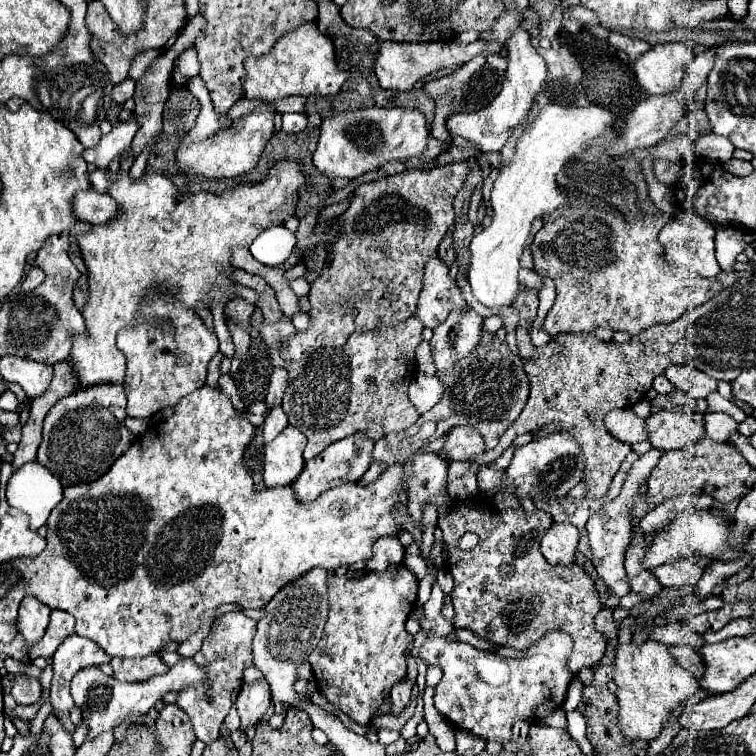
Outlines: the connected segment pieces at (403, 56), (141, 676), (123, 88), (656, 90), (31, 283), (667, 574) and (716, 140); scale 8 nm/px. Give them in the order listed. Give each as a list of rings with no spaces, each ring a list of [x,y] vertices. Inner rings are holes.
[[[481,38],[471,42],[469,46],[457,46],[455,42],[417,42],[417,44],[407,44],[407,42],[377,42],[379,46],[379,56],[375,58],[375,74],[381,82],[383,88],[391,88],[391,90],[411,90],[415,86],[415,82],[419,82],[423,76],[433,74],[439,68],[449,68],[455,62],[463,64],[469,62],[471,58],[479,56],[479,54],[499,54],[503,50],[501,44],[493,42],[483,42]],[[405,46],[413,46],[413,48],[405,48]]]
[[[145,656],[145,658],[113,658],[113,678],[121,682],[143,682],[149,680],[151,676],[165,674],[169,666],[157,656]]]
[[[125,78],[123,82],[115,84],[115,88],[113,88],[113,100],[117,104],[123,104],[125,100],[129,100],[133,96],[133,92],[135,92],[135,82],[131,78]]]
[[[683,42],[657,44],[639,60],[635,60],[633,70],[637,82],[651,96],[675,92],[675,88],[683,80],[685,66],[691,62],[693,56],[693,50]]]
[[[33,266],[33,268],[27,272],[27,276],[23,278],[21,290],[23,290],[23,292],[31,292],[31,290],[35,290],[43,280],[45,280],[45,272],[39,270],[39,266]]]
[[[681,558],[655,568],[653,572],[663,586],[685,586],[689,582],[699,582],[701,568],[691,562],[691,558]]]
[[[705,134],[695,142],[695,154],[701,160],[723,164],[733,156],[733,144],[727,138],[721,138],[715,134]]]

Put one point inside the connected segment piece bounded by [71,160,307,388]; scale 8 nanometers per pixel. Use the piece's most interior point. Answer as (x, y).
(185, 239)

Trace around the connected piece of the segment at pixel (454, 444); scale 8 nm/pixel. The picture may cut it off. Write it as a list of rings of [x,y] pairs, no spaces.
[[[470,425],[457,426],[449,432],[445,452],[449,460],[469,460],[485,452],[485,442],[477,428]]]

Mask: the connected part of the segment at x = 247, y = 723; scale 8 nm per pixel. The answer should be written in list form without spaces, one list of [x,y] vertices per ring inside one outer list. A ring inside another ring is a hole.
[[[265,680],[253,682],[253,684],[243,684],[235,706],[239,710],[239,718],[241,718],[241,732],[249,730],[251,726],[255,726],[263,714],[267,712],[267,708],[271,706],[271,692],[267,688]]]

